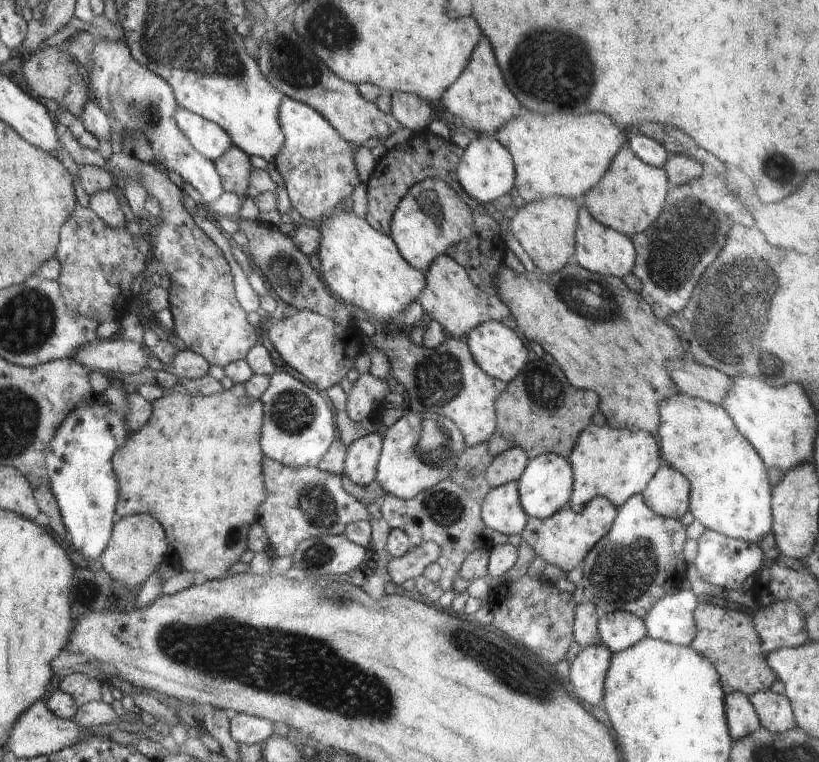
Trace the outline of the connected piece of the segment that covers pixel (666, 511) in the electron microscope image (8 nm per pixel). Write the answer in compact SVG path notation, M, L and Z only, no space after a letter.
M660 466L641 493L650 510L663 517L680 520L689 511L688 492L688 480L681 472Z

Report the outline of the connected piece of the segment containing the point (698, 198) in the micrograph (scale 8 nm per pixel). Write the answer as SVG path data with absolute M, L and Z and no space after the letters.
M710 174L698 180L671 186L660 216L648 230L634 240L637 252L633 273L643 284L641 295L654 308L656 318L667 322L688 304L702 272L714 262L723 249L728 231L734 223L754 228L752 216L726 184Z

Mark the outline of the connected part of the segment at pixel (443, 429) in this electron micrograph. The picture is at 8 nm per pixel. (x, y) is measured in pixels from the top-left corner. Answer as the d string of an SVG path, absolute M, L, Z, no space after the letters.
M408 410L387 428L375 480L386 493L401 499L414 498L419 492L449 478L459 454L466 447L463 434L448 417Z

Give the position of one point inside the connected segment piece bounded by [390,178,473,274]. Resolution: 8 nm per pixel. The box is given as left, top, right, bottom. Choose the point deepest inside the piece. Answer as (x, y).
(417, 235)

